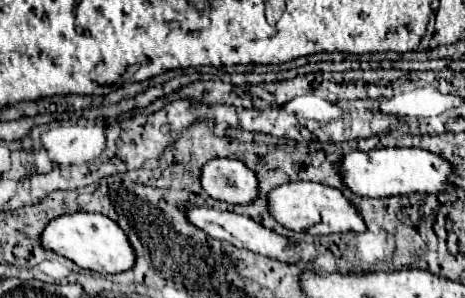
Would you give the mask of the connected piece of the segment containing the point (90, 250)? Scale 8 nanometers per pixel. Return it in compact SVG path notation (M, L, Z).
M75 212L75 214L63 214L53 218L45 230L41 232L41 246L45 250L53 250L71 262L75 262L81 268L93 270L93 272L123 272L133 266L133 248L123 234L123 230L109 220L103 214L91 214L91 212Z

